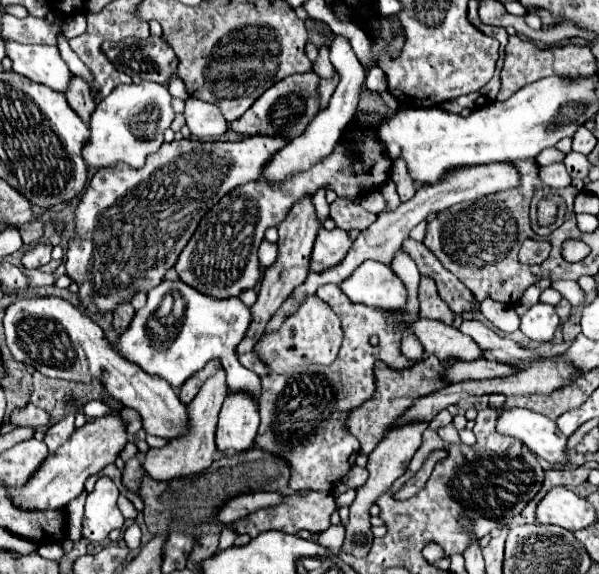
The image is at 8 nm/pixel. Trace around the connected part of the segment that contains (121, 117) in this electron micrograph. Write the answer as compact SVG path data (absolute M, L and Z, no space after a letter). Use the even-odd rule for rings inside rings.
M140 82L140 84L118 84L110 96L106 96L94 110L92 120L90 120L90 142L84 148L84 160L90 168L96 166L112 166L116 162L126 162L134 168L140 168L146 160L148 154L156 152L164 138L164 130L170 128L174 120L174 110L172 110L172 96L168 92L166 86L156 84L156 82ZM162 102L162 116L160 116L160 130L156 130L156 134L152 138L144 136L136 136L134 128L136 128L136 120L138 116L148 110L152 104ZM144 138L144 140L142 140Z

